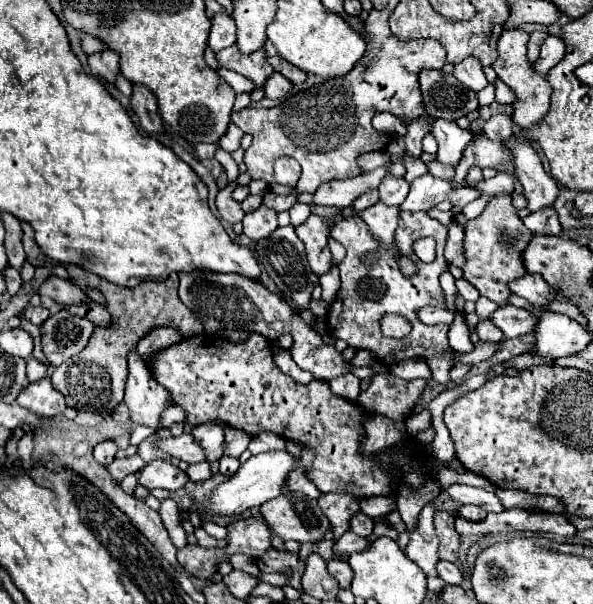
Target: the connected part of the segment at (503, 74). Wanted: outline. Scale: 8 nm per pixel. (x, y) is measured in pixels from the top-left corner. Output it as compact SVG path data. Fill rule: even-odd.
M513 29L513 31L503 31L499 41L497 41L497 61L493 63L493 69L497 71L499 79L503 83L507 83L515 95L517 95L517 101L515 101L515 113L513 113L513 119L517 125L529 129L533 127L535 123L539 123L547 111L549 111L549 95L551 95L551 87L547 83L547 79L543 79L541 75L537 75L533 69L531 69L531 63L527 59L527 39L529 35L521 29Z

